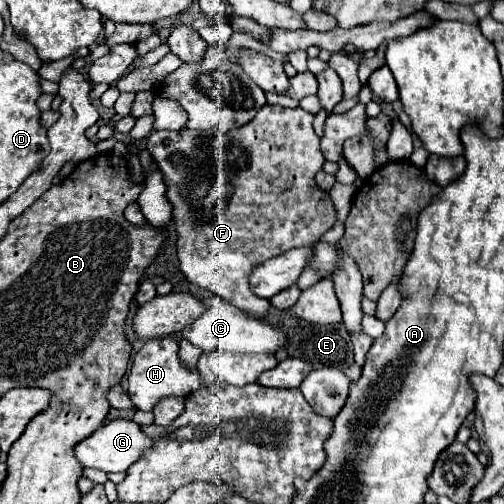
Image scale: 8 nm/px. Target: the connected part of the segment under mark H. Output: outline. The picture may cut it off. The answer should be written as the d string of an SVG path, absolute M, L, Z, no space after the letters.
M175 337L165 339L149 339L133 359L133 365L129 369L129 397L133 399L135 407L141 411L153 411L153 407L165 399L165 397L187 397L203 387L201 375L197 369L189 369L179 359L179 343Z

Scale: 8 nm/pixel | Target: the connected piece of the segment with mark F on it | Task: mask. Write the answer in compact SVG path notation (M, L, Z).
M263 105L251 123L225 135L181 129L153 131L147 139L147 151L159 163L167 183L167 197L173 205L173 223L179 235L179 269L187 281L251 315L265 315L269 309L269 301L249 289L251 269L289 249L313 245L335 223L335 207L329 193L315 185L315 173L321 171L325 159L311 121L313 115L301 107L285 109L281 105Z

